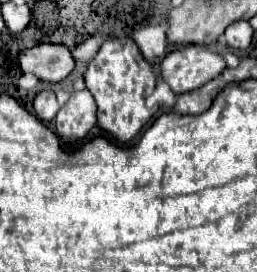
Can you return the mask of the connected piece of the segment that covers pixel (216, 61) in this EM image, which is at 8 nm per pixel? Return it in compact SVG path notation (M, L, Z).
M186 46L166 54L160 62L160 76L174 94L192 92L226 68L222 56L210 52L206 46Z

